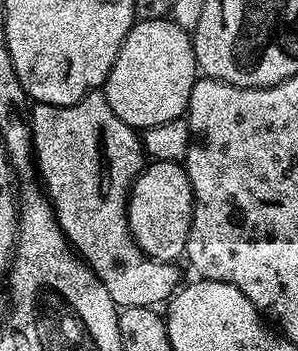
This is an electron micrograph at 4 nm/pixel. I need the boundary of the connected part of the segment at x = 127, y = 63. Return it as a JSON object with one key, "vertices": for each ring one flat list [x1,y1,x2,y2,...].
{"vertices":[[172,17,142,22,134,21,119,48,119,56,115,56,115,64,107,76,103,93,107,104,111,104,119,120,144,132,155,124,167,124,167,120,182,117,188,111,191,88,197,82,198,77,199,71,190,31,179,28,179,24,175,24]]}

